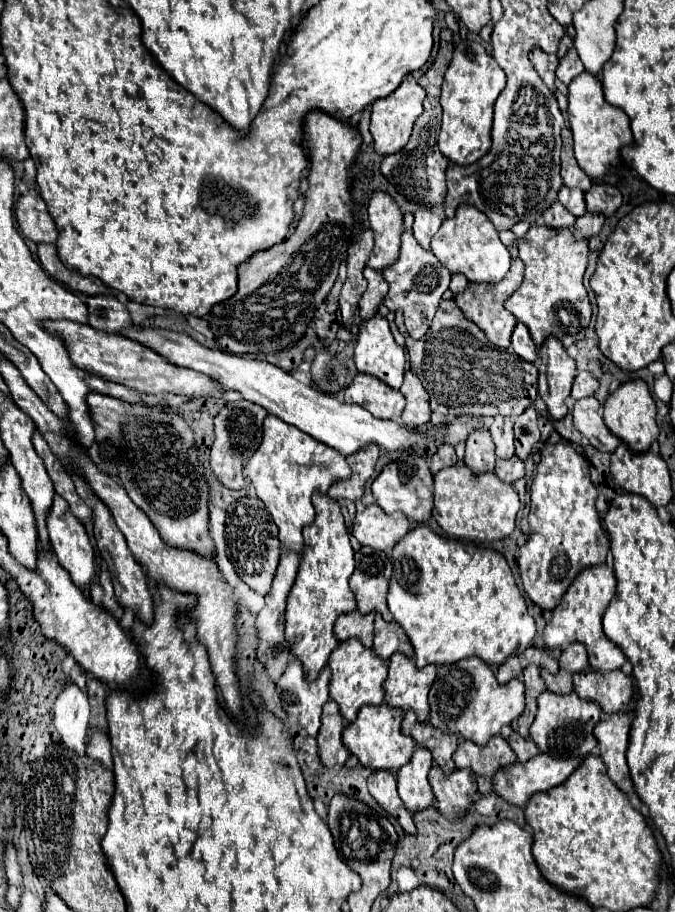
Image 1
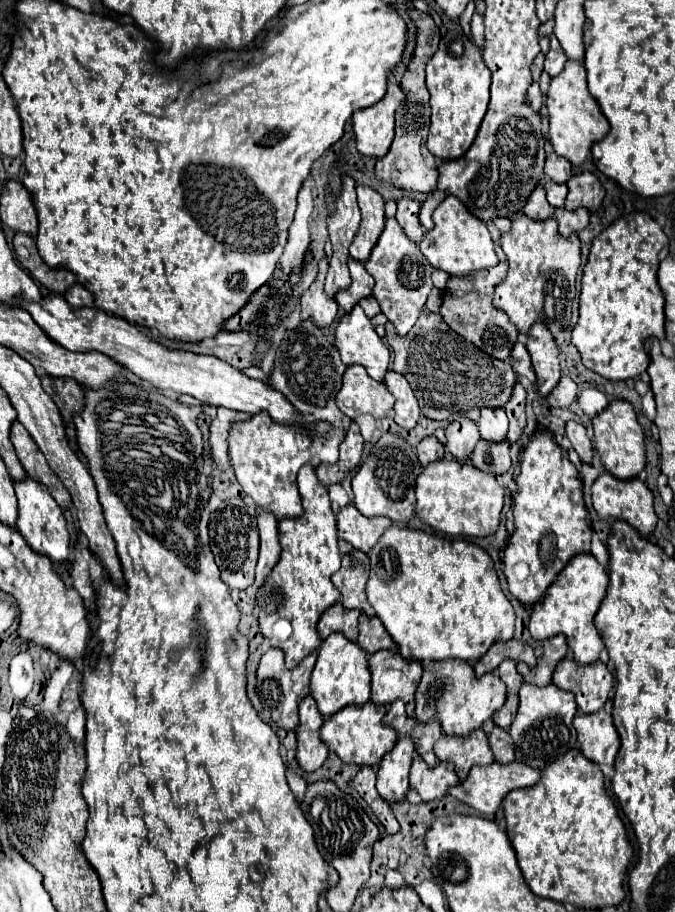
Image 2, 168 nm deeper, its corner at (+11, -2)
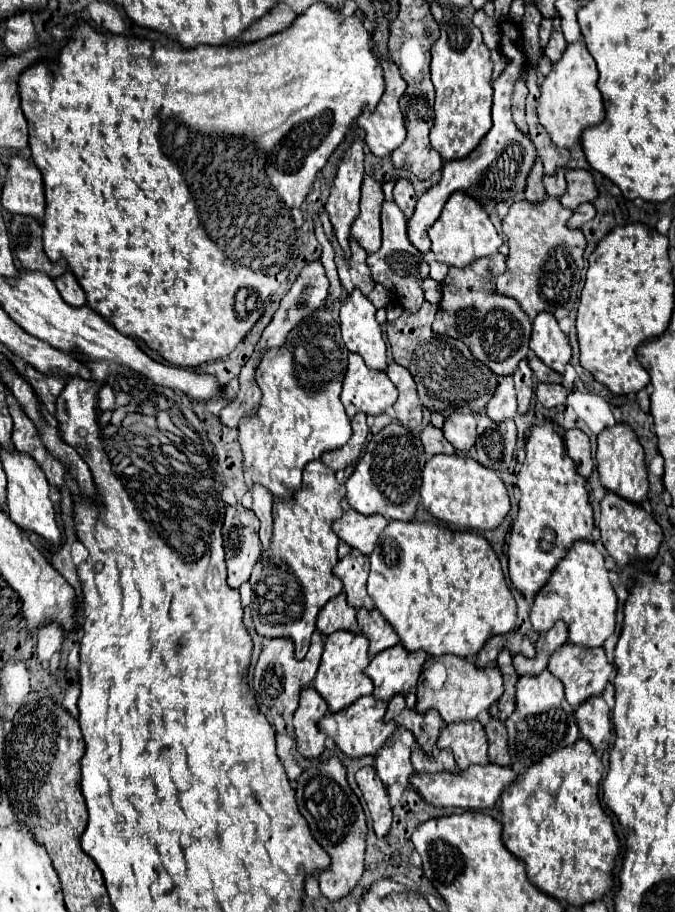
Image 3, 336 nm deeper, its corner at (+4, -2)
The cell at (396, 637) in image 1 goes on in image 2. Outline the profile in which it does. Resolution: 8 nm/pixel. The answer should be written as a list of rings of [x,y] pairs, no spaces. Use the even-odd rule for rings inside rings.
[[[364,613],[360,615],[360,623],[358,623],[360,635],[358,635],[358,645],[368,653],[374,655],[376,651],[388,649],[388,651],[398,651],[396,643],[392,641],[392,637],[388,635],[388,631],[384,629],[382,621],[378,617],[368,619]]]

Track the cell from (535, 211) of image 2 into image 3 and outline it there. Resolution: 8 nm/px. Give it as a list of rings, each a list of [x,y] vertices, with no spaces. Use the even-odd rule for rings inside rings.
[[[535,159],[529,175],[527,175],[527,187],[525,187],[525,199],[535,203],[535,201],[543,201],[545,189],[543,189],[543,165],[539,159]]]

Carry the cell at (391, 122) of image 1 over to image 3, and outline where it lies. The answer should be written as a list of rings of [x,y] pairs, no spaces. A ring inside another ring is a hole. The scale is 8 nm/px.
[[[381,57],[381,67],[383,67],[383,79],[385,79],[385,93],[379,101],[379,105],[375,107],[375,111],[369,111],[369,109],[363,109],[361,117],[357,119],[357,125],[363,127],[367,131],[365,135],[365,143],[369,147],[369,151],[375,155],[375,157],[385,157],[389,153],[393,153],[403,141],[405,141],[405,119],[401,115],[401,109],[399,109],[399,99],[401,95],[405,93],[407,89],[407,83],[403,81],[403,77],[399,75],[399,67],[387,59],[387,57]]]

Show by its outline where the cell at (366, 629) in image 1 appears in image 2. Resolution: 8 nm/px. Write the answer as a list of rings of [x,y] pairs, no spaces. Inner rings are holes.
[[[342,603],[332,605],[330,609],[326,609],[326,613],[322,613],[322,617],[318,621],[320,637],[326,639],[330,633],[340,631],[350,641],[356,641],[356,637],[358,637],[358,615],[360,615],[360,611],[348,611],[342,607]]]

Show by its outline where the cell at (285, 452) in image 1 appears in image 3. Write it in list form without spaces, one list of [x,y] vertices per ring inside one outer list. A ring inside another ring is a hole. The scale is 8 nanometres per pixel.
[[[319,307],[303,317],[287,335],[285,343],[277,349],[267,349],[257,369],[257,385],[261,389],[261,405],[257,413],[245,415],[239,421],[239,445],[245,459],[247,475],[253,483],[267,487],[277,499],[291,499],[293,491],[301,487],[301,473],[305,465],[319,459],[323,451],[343,447],[351,437],[349,417],[339,401],[341,381],[347,371],[347,347],[341,341],[339,323],[329,307]]]

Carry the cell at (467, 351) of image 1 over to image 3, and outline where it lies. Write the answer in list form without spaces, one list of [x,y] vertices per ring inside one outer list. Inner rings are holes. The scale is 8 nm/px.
[[[425,301],[417,313],[403,311],[399,319],[385,325],[393,359],[395,363],[409,369],[409,373],[413,375],[423,407],[437,411],[445,417],[461,409],[467,409],[473,415],[481,415],[485,413],[491,393],[495,393],[497,375],[489,369],[483,369],[483,365],[479,365],[479,361],[471,357],[471,351],[461,341],[435,337],[435,333],[431,333],[435,311],[437,305]]]

